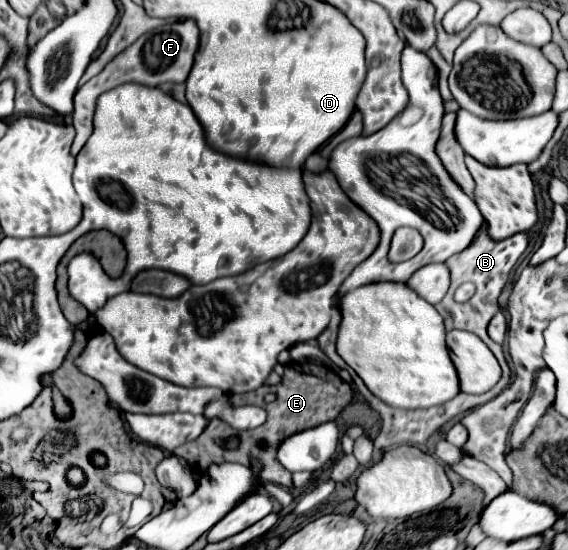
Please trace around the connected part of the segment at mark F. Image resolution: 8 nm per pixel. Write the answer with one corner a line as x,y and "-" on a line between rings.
183,19
175,23
161,25
145,35
141,35
133,45
129,45
123,53
119,53
113,61
105,65
105,69
89,79
83,87
75,93
75,113
73,113
73,127
75,127
75,139
71,145
71,155
77,155
85,141
89,139
93,131
93,113
95,113
95,101
101,93
123,85
123,83
141,83
149,87
157,87
161,83
183,83
191,71
193,55
199,47
199,29
193,19

